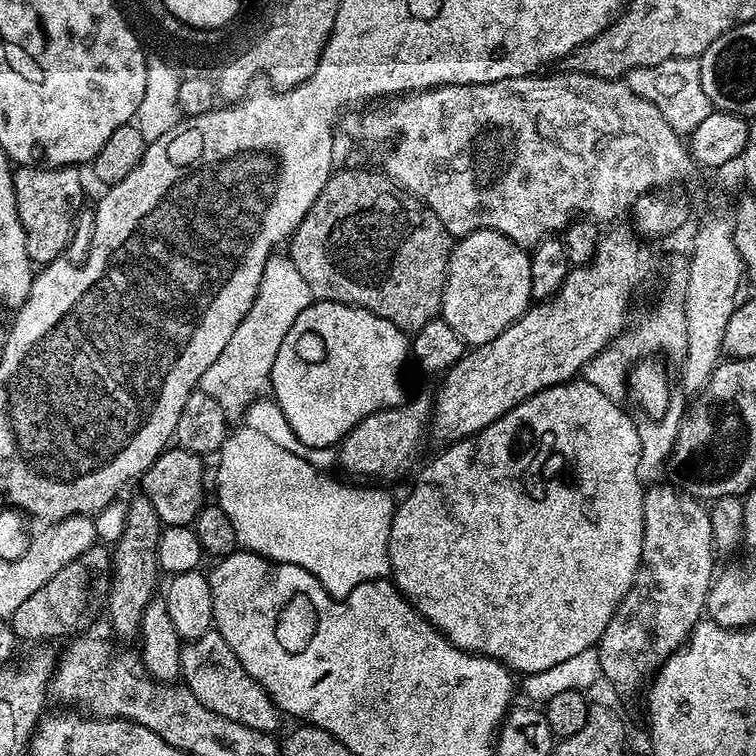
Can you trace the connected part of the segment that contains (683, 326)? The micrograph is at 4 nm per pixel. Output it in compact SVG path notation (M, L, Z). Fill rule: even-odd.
M683 258L674 259L668 266L666 274L666 292L650 316L642 319L632 330L625 329L613 343L603 349L585 366L583 379L593 384L602 394L616 403L627 397L627 377L632 365L640 359L663 356L683 361L687 354L687 318L685 316L685 293L687 291L689 261ZM623 398L623 399L622 399Z

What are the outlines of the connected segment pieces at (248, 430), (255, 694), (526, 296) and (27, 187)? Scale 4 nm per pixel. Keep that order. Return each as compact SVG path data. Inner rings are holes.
M259 398L255 401L253 401L253 403L251 405L249 405L248 408L246 408L242 419L239 421L238 427L240 427L240 429L238 429L237 432L236 432L236 429L235 429L235 431L233 431L231 433L231 435L229 435L228 439L224 441L223 448L221 448L219 453L218 453L218 459L220 459L220 465L218 465L217 468L216 468L216 496L217 497L215 496L215 499L218 501L219 505L220 505L220 508L222 510L226 510L226 518L230 518L230 522L234 522L234 534L236 535L237 545L239 545L239 547L241 549L247 550L249 552L254 552L254 553L256 553L257 556L264 557L265 560L270 560L270 561L273 561L273 562L279 562L279 563L282 563L282 564L293 564L294 566L298 566L302 570L306 570L307 572L310 573L310 575L312 575L312 577L314 577L316 579L317 582L320 583L320 585L322 587L324 587L324 589L327 590L328 595L331 596L333 600L344 600L344 599L346 599L346 597L349 596L349 594L351 592L353 592L353 590L355 588L357 588L358 585L360 585L360 584L365 584L366 582L370 582L371 580L383 580L383 579L385 579L385 577L387 577L389 575L389 572L390 572L390 565L389 565L389 562L388 562L388 539L390 538L390 526L392 525L392 513L394 511L394 500L393 500L393 504L392 504L391 498L388 497L386 493L379 492L379 490L376 489L376 488L379 488L379 487L368 486L368 487L372 487L372 488L355 488L355 486L352 485L352 484L343 484L342 481L335 480L335 478L332 477L330 473L328 473L328 471L330 471L331 468L332 468L332 464L333 464L333 468L334 468L334 452L333 452L333 449L332 448L308 448L305 444L303 444L302 441L299 438L297 438L297 436L294 433L292 433L292 428L286 422L286 418L282 414L282 410L280 409L280 405L276 403L275 399ZM292 472L308 472L308 473L305 474L304 480L305 480L306 483L312 484L312 488L308 484L302 485L301 488L279 488L279 486L276 485L276 484L282 483L283 480L290 479L291 476L292 476Z
M215 630L202 634L202 638L189 640L180 649L180 676L183 687L189 688L214 714L222 718L230 718L230 722L238 722L242 726L250 726L259 732L279 733L282 713L276 703L270 699L267 690L238 662L234 650Z
M494 230L470 232L453 247L448 259L448 279L444 281L444 293L440 303L440 311L444 321L457 332L465 345L479 346L498 338L502 330L506 330L518 317L524 315L533 303L530 290L529 253L510 238L498 234Z
M20 166L15 169L12 181L18 206L18 218L26 234L28 257L33 265L53 264L65 255L72 231L76 228L76 215L84 204L84 180L76 166Z

